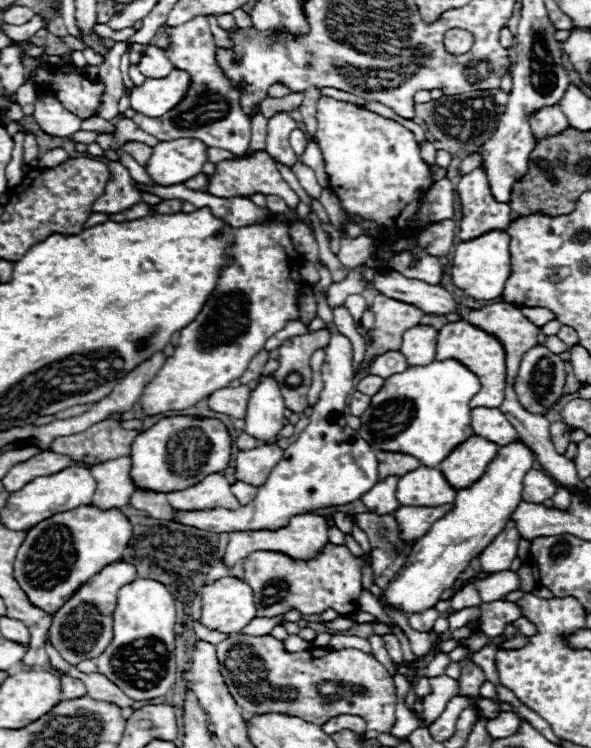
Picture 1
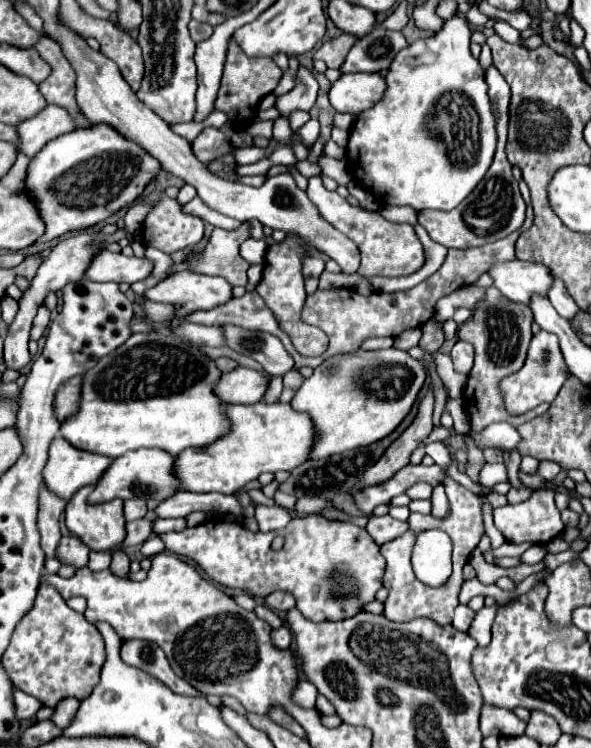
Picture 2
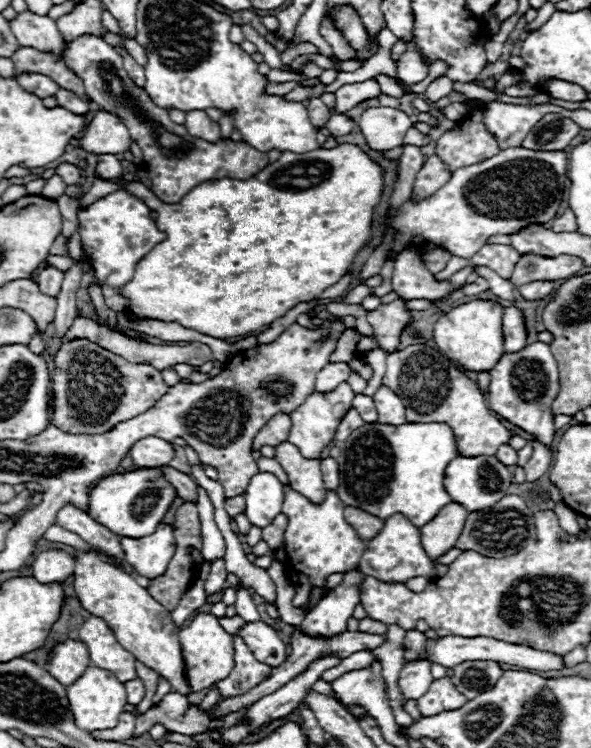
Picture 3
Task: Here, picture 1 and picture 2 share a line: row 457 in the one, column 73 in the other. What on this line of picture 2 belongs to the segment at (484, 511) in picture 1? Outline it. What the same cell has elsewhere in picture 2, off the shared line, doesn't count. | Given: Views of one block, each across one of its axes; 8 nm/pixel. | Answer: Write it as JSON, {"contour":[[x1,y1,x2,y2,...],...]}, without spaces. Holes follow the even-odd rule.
{"contour":[[84,486,82,490,78,490,66,506,66,526,68,530,78,536,90,550,94,552,112,552,116,550,124,538,126,538,126,518,124,518,124,510,122,510,122,500,116,498,112,502,106,504,98,504,98,506,88,506,86,498,92,492,92,486]]}

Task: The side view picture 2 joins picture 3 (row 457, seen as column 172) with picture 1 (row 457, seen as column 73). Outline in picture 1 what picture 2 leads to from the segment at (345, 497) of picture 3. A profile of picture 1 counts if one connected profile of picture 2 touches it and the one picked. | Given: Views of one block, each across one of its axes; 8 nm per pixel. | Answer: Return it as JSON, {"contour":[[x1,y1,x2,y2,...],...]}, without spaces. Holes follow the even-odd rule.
{"contour":[[454,358,444,362,430,362,426,366,410,366,406,372,392,374,386,378,382,390,372,396,372,404,368,406,366,414,362,414,362,430,358,432,364,440,368,440,374,450,388,450,388,452,402,452,410,454,418,460,422,460,424,466,438,466,454,446,468,440,474,430,470,426,470,406,468,402,472,396,480,390,478,376,472,370,466,370,460,362,454,362]]}

